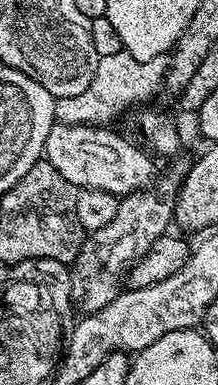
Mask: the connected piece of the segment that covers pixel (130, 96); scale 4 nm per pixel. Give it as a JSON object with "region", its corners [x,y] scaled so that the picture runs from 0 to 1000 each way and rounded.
{"region":[[[587,138],[454,151],[440,187],[422,197],[422,218],[367,239],[367,249],[271,255],[248,268],[248,301],[261,314],[353,327],[422,327],[436,322],[505,322],[518,306],[555,301],[573,286],[610,275],[647,278],[729,231],[752,223],[761,200],[766,143],[739,140],[697,156],[624,156]]]}

